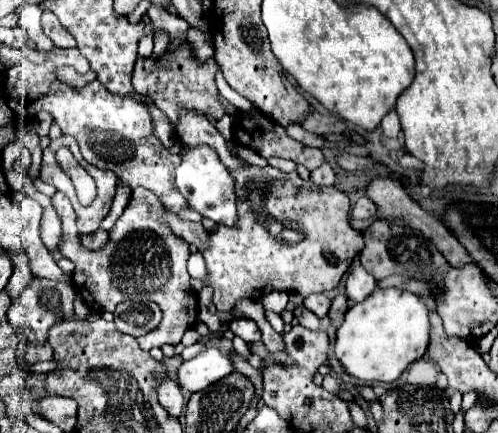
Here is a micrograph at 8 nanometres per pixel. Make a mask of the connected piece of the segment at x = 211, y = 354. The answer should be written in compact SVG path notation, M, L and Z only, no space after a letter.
M206 349L178 367L178 385L190 393L202 391L232 371L234 367L230 359L218 349Z

